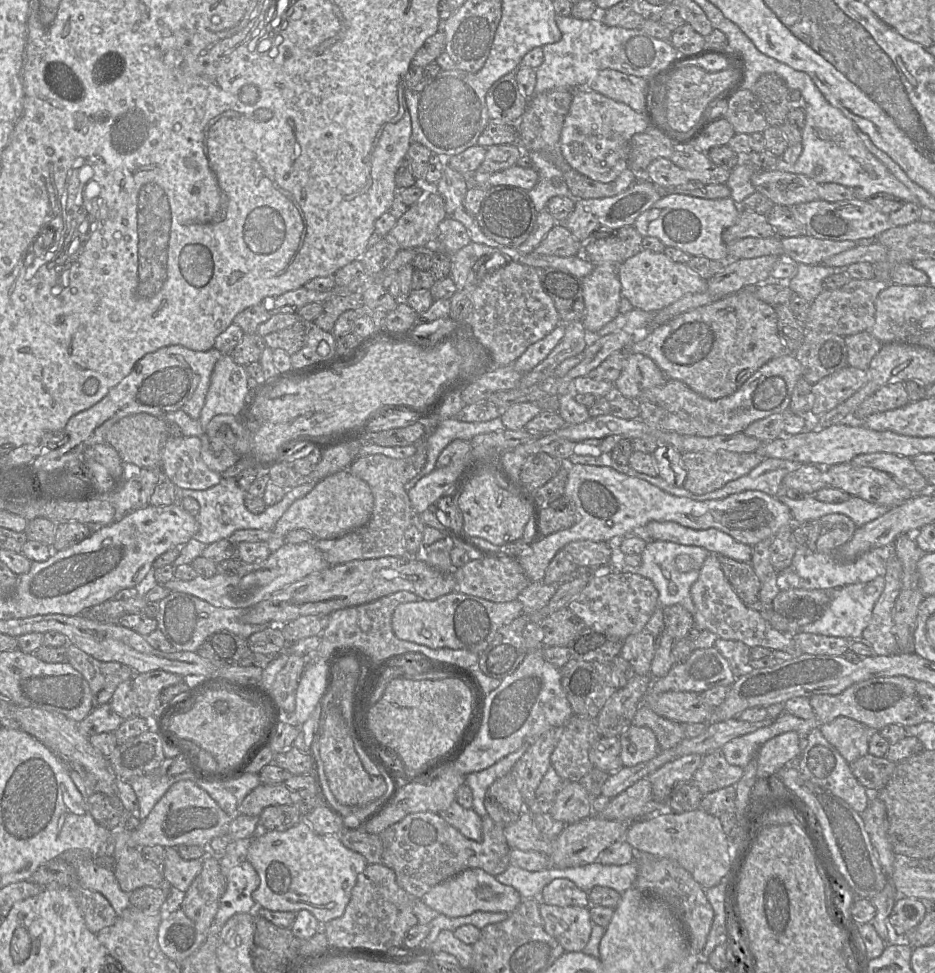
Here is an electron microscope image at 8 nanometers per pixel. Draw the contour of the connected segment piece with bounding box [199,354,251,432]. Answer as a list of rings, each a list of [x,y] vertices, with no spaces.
[[[224,354],[216,362],[199,421],[203,432],[214,416],[243,416],[251,389],[246,366],[234,362]]]

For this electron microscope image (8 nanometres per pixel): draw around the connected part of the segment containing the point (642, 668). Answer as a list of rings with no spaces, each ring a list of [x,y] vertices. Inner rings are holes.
[[[646,630],[628,636],[622,642],[620,655],[633,667],[635,674],[651,674],[651,663],[655,653],[655,638]]]

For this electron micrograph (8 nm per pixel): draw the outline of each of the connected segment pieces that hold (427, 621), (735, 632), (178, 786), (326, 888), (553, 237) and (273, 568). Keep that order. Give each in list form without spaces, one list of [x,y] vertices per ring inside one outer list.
[[[452,591],[434,600],[419,599],[399,604],[392,616],[394,635],[404,641],[431,649],[464,649],[481,654],[494,639],[499,628],[523,614],[523,604],[515,599],[492,602],[476,596]]]
[[[709,555],[704,561],[698,579],[690,588],[690,595],[695,606],[693,618],[696,629],[708,630],[725,640],[741,641],[749,648],[761,646],[771,651],[793,653],[795,657],[804,654],[795,644],[793,633],[774,629],[760,611],[747,606],[738,597],[723,573],[718,556]]]
[[[181,780],[168,789],[140,826],[130,832],[127,846],[139,849],[154,845],[165,848],[180,845],[207,847],[213,838],[228,835],[230,822],[231,817],[219,807],[206,791],[190,780]]]
[[[303,819],[285,831],[260,831],[253,838],[246,860],[251,863],[260,878],[258,888],[252,893],[256,907],[282,912],[308,910],[320,923],[327,923],[344,914],[357,877],[368,865],[366,858],[347,848],[339,835],[319,834]]]
[[[557,222],[533,252],[540,255],[569,257],[576,255],[582,245],[561,222]]]
[[[314,542],[300,544],[284,543],[271,552],[269,557],[262,562],[246,564],[242,562],[234,575],[216,573],[210,578],[197,575],[192,580],[183,581],[172,579],[164,585],[170,592],[182,592],[195,596],[215,607],[221,608],[250,608],[269,597],[289,584],[303,579],[311,573],[324,570],[330,564]]]

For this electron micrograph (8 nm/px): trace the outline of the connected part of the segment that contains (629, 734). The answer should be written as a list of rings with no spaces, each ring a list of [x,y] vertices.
[[[631,725],[619,735],[619,740],[623,767],[651,760],[661,751],[654,732],[648,727]]]

